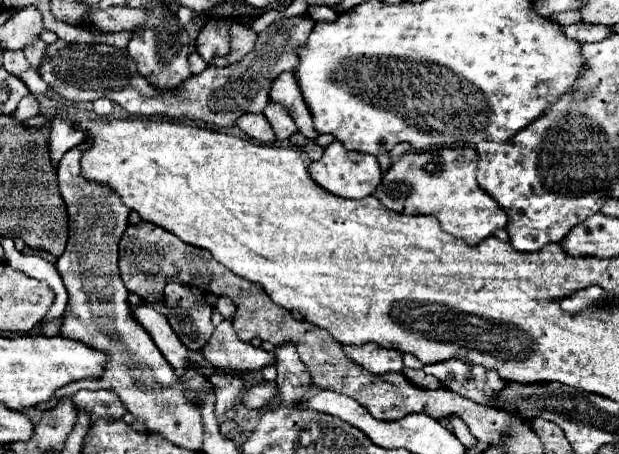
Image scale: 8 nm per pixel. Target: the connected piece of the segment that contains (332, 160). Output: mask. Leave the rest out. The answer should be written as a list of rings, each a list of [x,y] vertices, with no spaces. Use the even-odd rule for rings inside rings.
[[[334,141],[332,145],[328,145],[324,149],[322,159],[314,161],[308,171],[310,171],[312,179],[320,187],[324,187],[326,191],[330,191],[334,195],[346,197],[346,199],[362,199],[362,197],[368,197],[368,195],[372,195],[376,191],[376,187],[382,181],[382,169],[380,169],[380,165],[378,165],[378,161],[376,161],[374,155],[350,151],[340,141]]]

